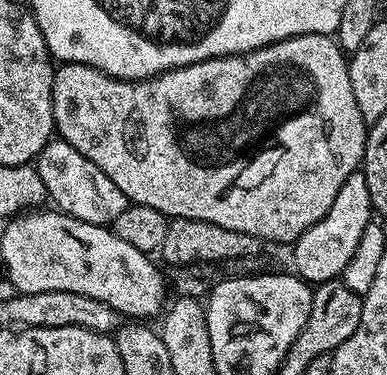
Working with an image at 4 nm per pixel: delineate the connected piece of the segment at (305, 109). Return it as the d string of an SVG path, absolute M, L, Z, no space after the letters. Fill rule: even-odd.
M296 35L295 37L284 39L278 43L269 43L266 47L260 47L254 51L247 51L244 55L224 55L218 59L199 61L195 65L187 65L174 71L165 71L162 75L157 75L154 79L139 79L136 81L116 79L107 73L103 73L99 69L95 69L91 65L61 63L53 72L53 126L56 134L60 138L64 139L66 143L69 143L79 153L83 153L83 157L87 157L87 161L99 165L99 169L103 169L103 173L107 173L107 177L111 177L111 181L115 181L115 189L119 189L119 193L127 196L130 204L139 207L159 209L159 213L163 213L166 217L207 221L211 225L223 225L223 229L235 229L235 233L247 233L251 237L262 241L268 241L270 239L273 243L286 243L286 245L296 243L300 235L307 229L311 229L311 225L315 225L315 221L323 218L327 213L327 209L331 209L332 203L335 202L335 196L339 194L339 189L343 189L343 181L347 181L347 177L351 177L351 173L362 166L365 158L365 132L367 130L366 121L359 113L359 105L355 105L355 93L351 93L349 60L346 52L342 51L341 44L337 42L336 38L328 35Z

